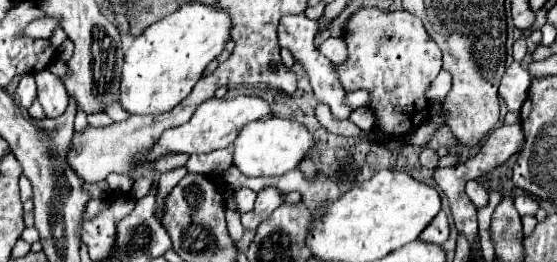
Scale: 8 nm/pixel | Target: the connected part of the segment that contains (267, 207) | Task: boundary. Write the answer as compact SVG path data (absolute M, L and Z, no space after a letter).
M264 187L262 191L258 191L258 199L256 205L250 213L242 215L242 225L250 231L254 231L278 205L284 203L284 193L278 191L276 187Z

